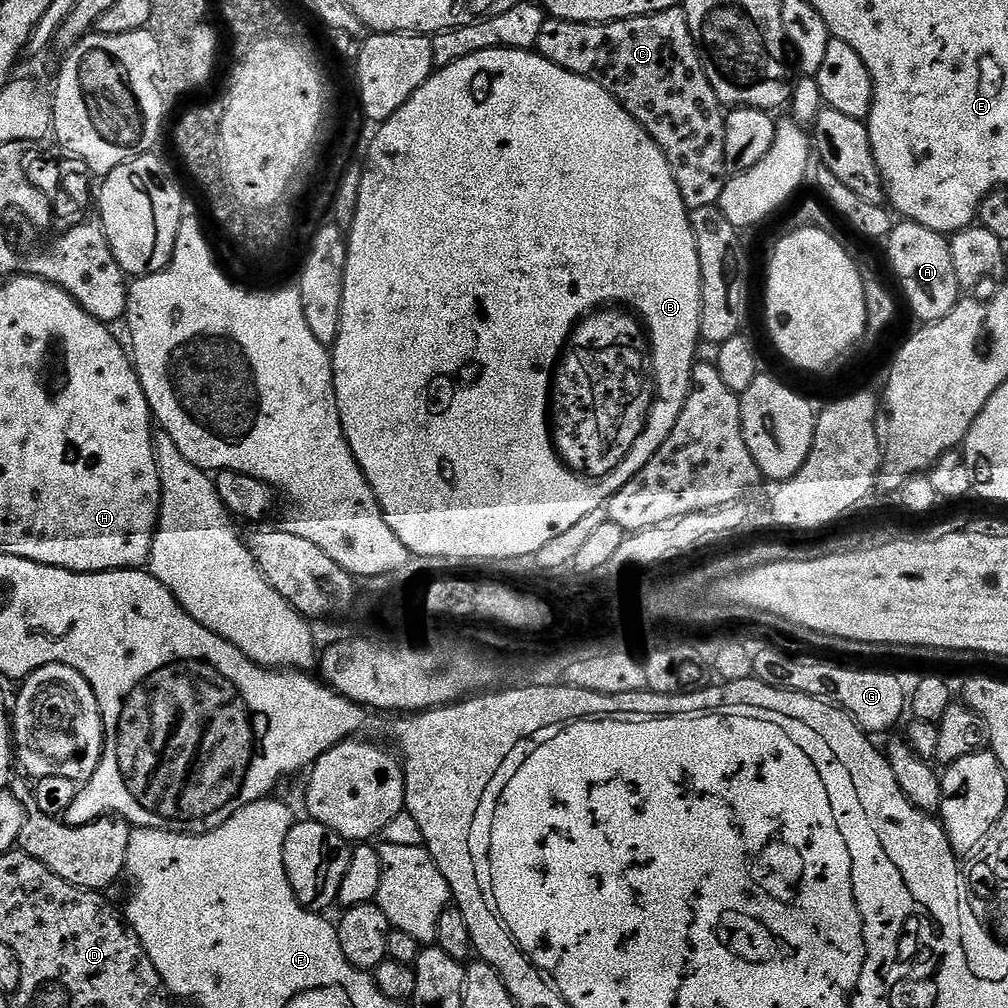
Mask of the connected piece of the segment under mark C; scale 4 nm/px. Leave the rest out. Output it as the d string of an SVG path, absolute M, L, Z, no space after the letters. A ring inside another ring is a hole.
M683 7L662 10L661 12L654 13L653 16L615 20L609 24L579 24L578 22L566 22L565 20L548 18L544 21L542 31L538 33L535 51L539 52L542 58L554 62L554 66L562 66L562 70L570 70L574 74L585 76L594 82L598 82L598 86L605 88L652 135L654 142L662 150L662 154L666 154L666 162L674 174L674 182L678 182L678 194L682 194L682 202L688 209L701 208L711 204L719 205L722 198L722 190L730 178L730 169L726 162L726 130L724 129L726 108L725 105L720 103L718 94L714 94L714 86L710 86L710 78L706 78L704 67L700 61L700 52L697 50L694 38L690 34L690 26L688 25L688 19Z

